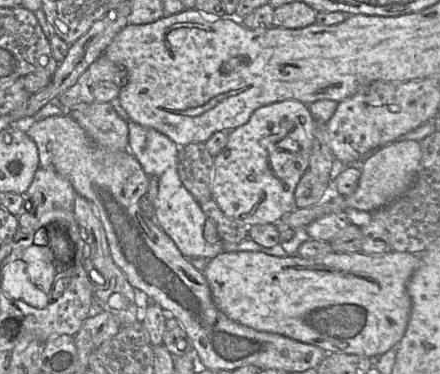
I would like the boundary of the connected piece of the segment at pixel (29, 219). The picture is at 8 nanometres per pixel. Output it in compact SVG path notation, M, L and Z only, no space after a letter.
M40 166L31 185L22 196L24 206L17 216L19 226L28 231L37 232L56 219L62 219L65 212L73 211L76 192L70 181L60 175L52 166Z

